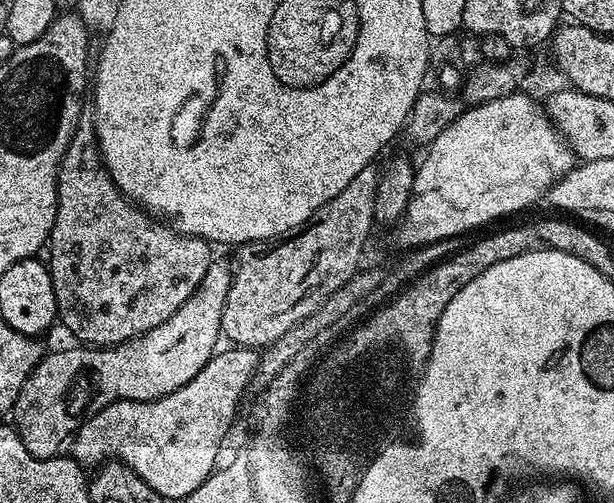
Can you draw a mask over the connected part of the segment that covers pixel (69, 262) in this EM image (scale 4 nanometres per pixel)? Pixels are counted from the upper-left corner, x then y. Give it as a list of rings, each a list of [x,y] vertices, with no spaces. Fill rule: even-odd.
[[[88,118],[81,119],[76,127],[56,175],[56,217],[50,237],[51,248],[50,271],[56,315],[59,323],[64,323],[69,334],[77,336],[80,339],[77,341],[84,346],[121,344],[154,330],[154,326],[162,326],[162,322],[198,290],[198,282],[202,282],[214,259],[214,248],[208,241],[181,235],[167,223],[157,222],[120,193],[104,166],[100,147],[96,144],[96,130]]]

